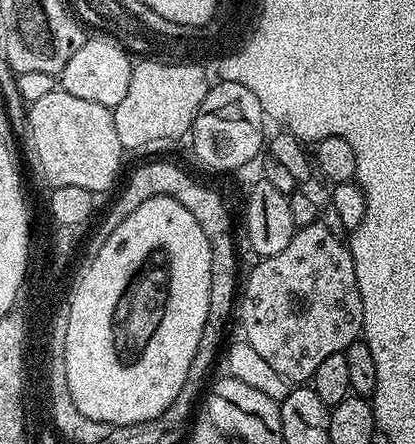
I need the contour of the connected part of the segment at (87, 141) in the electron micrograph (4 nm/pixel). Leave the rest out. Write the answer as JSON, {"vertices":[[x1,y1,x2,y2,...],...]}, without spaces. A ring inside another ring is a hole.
{"vertices":[[55,88,48,96,29,103,28,110,26,130,30,133,38,174,47,182,47,187,84,188,95,196,101,195,101,190,113,188,122,170,124,151,120,136,116,136,111,107,80,100,80,96,72,96,72,92]]}

